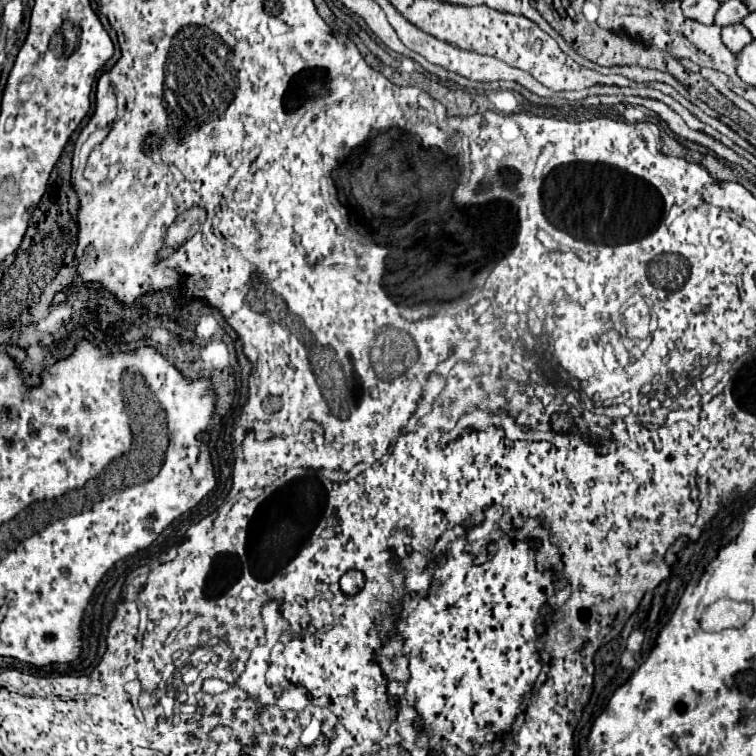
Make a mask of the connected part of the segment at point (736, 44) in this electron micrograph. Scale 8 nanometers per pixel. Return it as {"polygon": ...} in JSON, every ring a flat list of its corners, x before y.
{"polygon":[[741,23,723,27,723,43,725,43,735,55,739,55,739,53,743,51,743,47,747,47,751,41,753,41,751,33,749,33]]}

